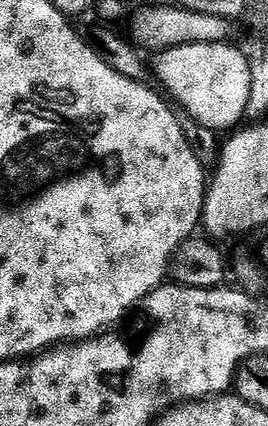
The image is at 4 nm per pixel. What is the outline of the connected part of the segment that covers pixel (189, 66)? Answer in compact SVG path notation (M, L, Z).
M195 43L174 49L165 49L151 61L151 73L161 80L160 88L174 102L181 104L180 112L197 120L203 127L222 131L232 130L246 120L251 95L251 68L248 59L235 44Z

